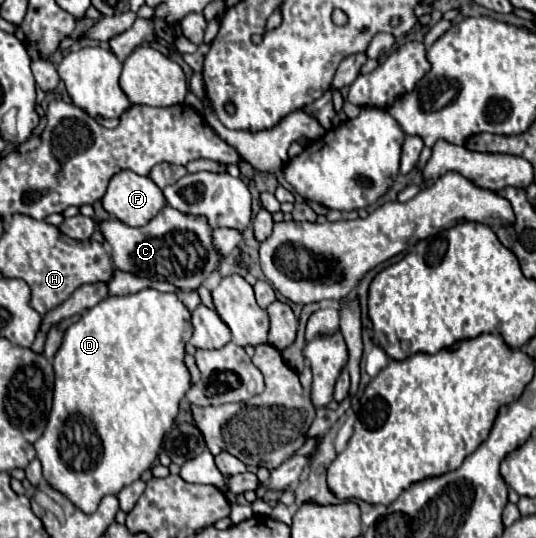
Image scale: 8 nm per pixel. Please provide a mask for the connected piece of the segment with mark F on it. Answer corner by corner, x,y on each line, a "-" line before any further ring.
122,170
110,180
102,204
110,216
124,224
144,226
166,206
166,198
148,176

